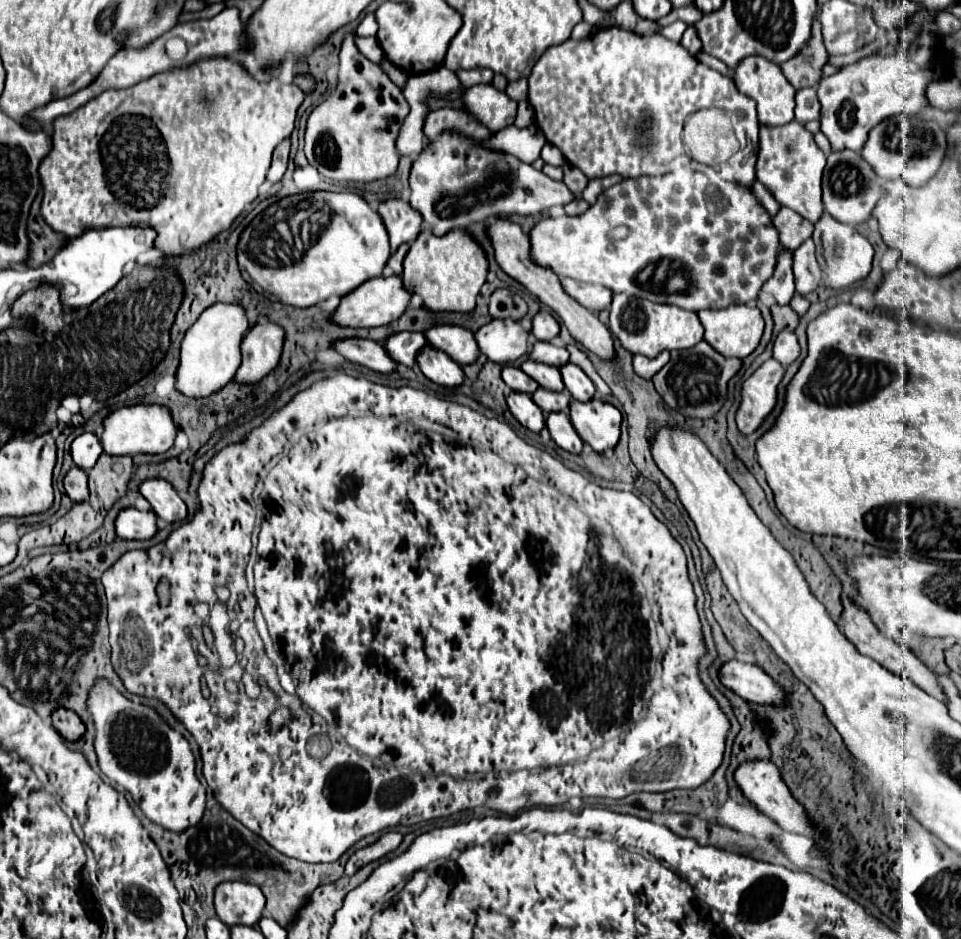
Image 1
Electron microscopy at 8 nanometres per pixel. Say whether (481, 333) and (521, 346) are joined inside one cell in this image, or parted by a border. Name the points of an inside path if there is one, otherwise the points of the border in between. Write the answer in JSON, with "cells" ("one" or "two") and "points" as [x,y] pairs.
{"cells":"one","points":[[485,342]]}

